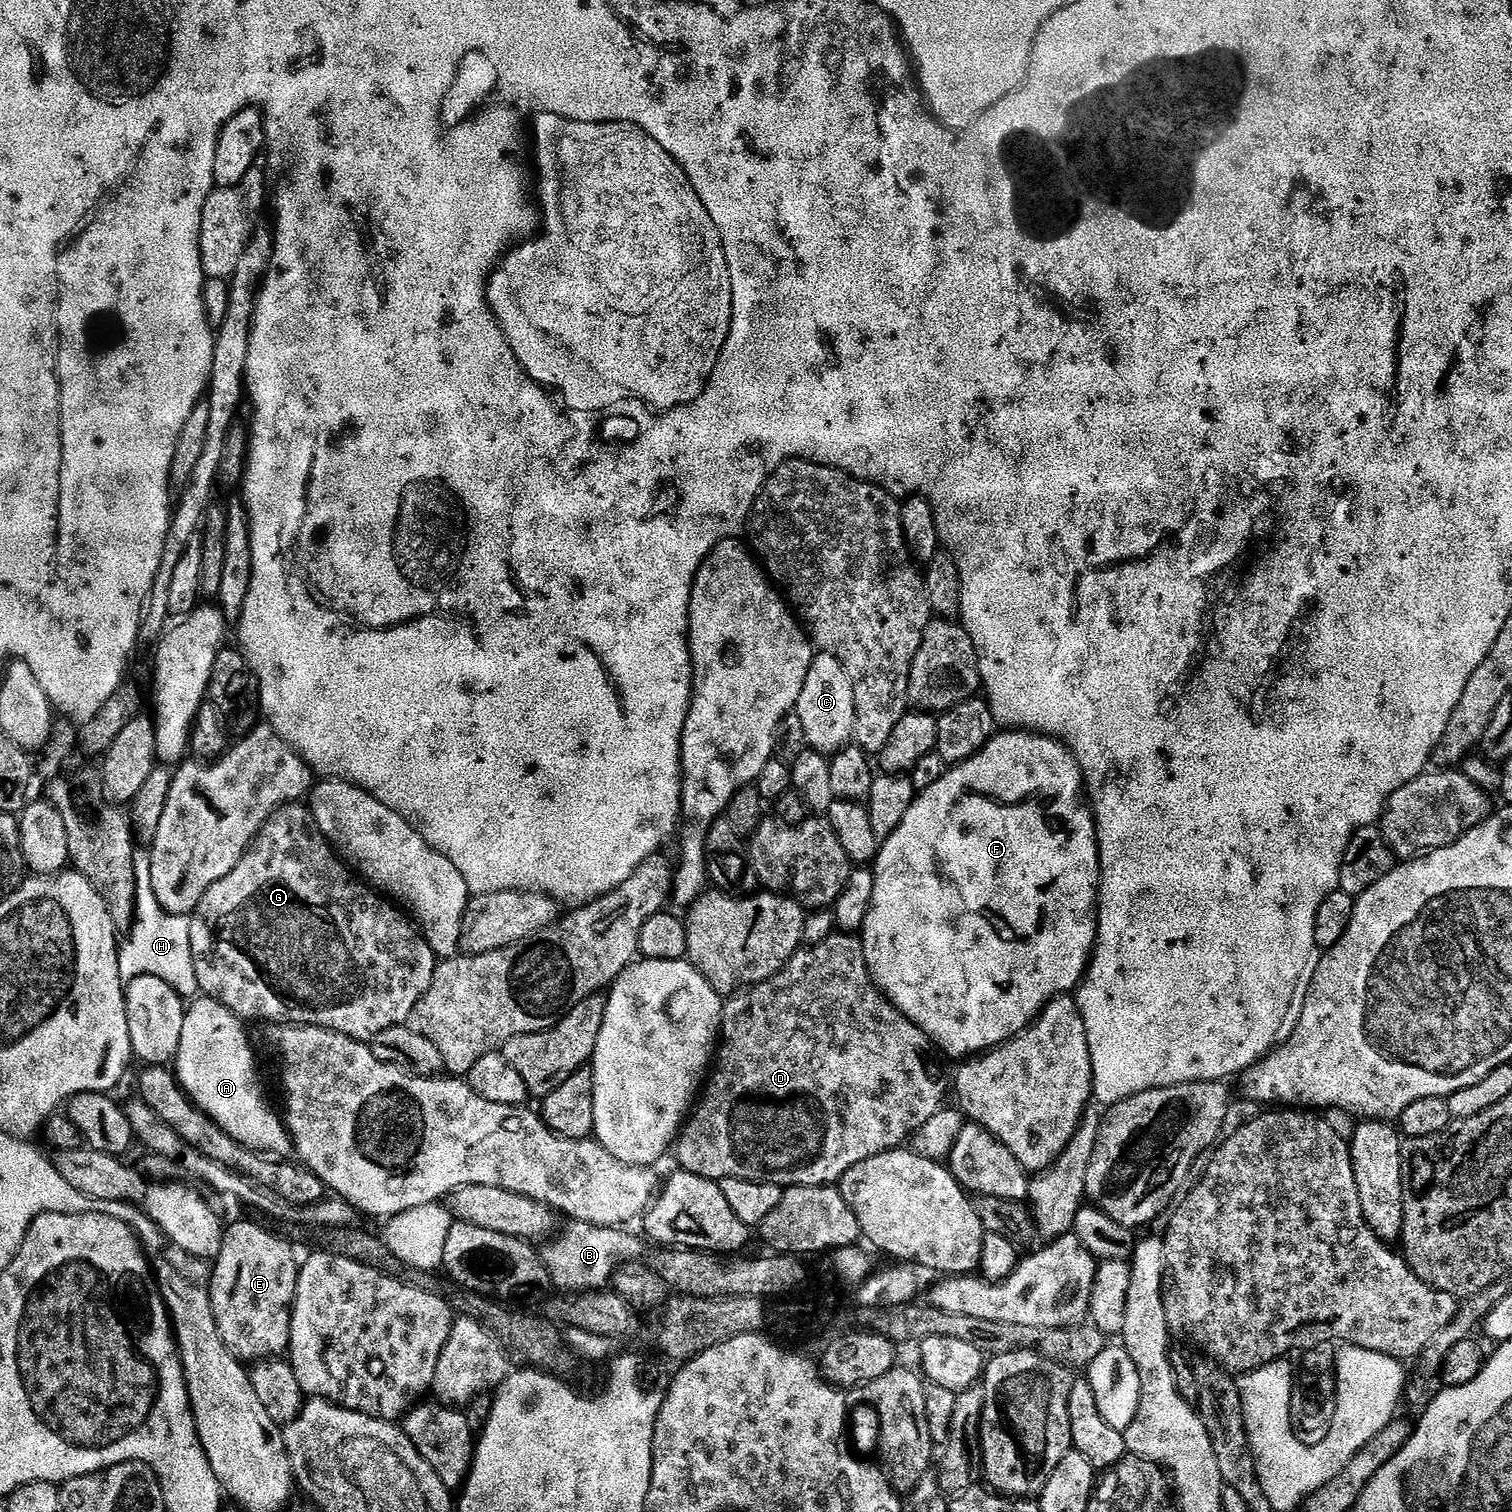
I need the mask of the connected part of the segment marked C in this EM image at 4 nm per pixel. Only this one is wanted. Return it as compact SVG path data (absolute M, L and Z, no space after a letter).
M817 651L806 674L802 694L794 709L794 716L800 719L804 740L816 752L835 754L853 739L852 730L856 724L856 707L852 679L846 674L842 662L834 654Z

